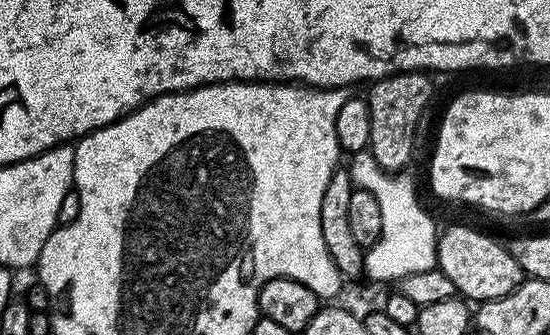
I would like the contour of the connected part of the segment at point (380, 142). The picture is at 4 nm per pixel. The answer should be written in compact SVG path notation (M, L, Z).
M401 71L397 75L387 75L383 79L378 79L376 82L372 84L373 87L367 92L367 98L369 101L369 108L371 109L371 141L369 142L369 146L367 148L368 154L373 154L373 159L378 163L379 166L382 167L385 171L401 171L405 166L408 165L409 162L413 159L413 138L417 135L417 126L421 123L421 114L425 111L425 106L429 103L429 98L433 95L433 83L428 74L424 71Z

